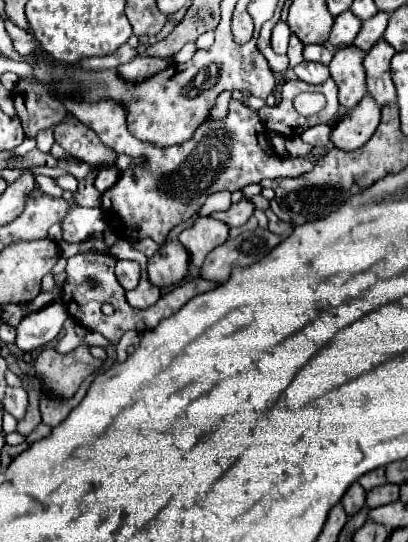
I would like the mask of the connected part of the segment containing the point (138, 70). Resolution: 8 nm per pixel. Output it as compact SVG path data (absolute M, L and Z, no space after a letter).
M135 56L131 62L123 64L117 68L119 78L123 78L125 82L143 82L155 74L159 74L161 70L165 70L169 66L169 60L165 58L151 58L151 56Z

